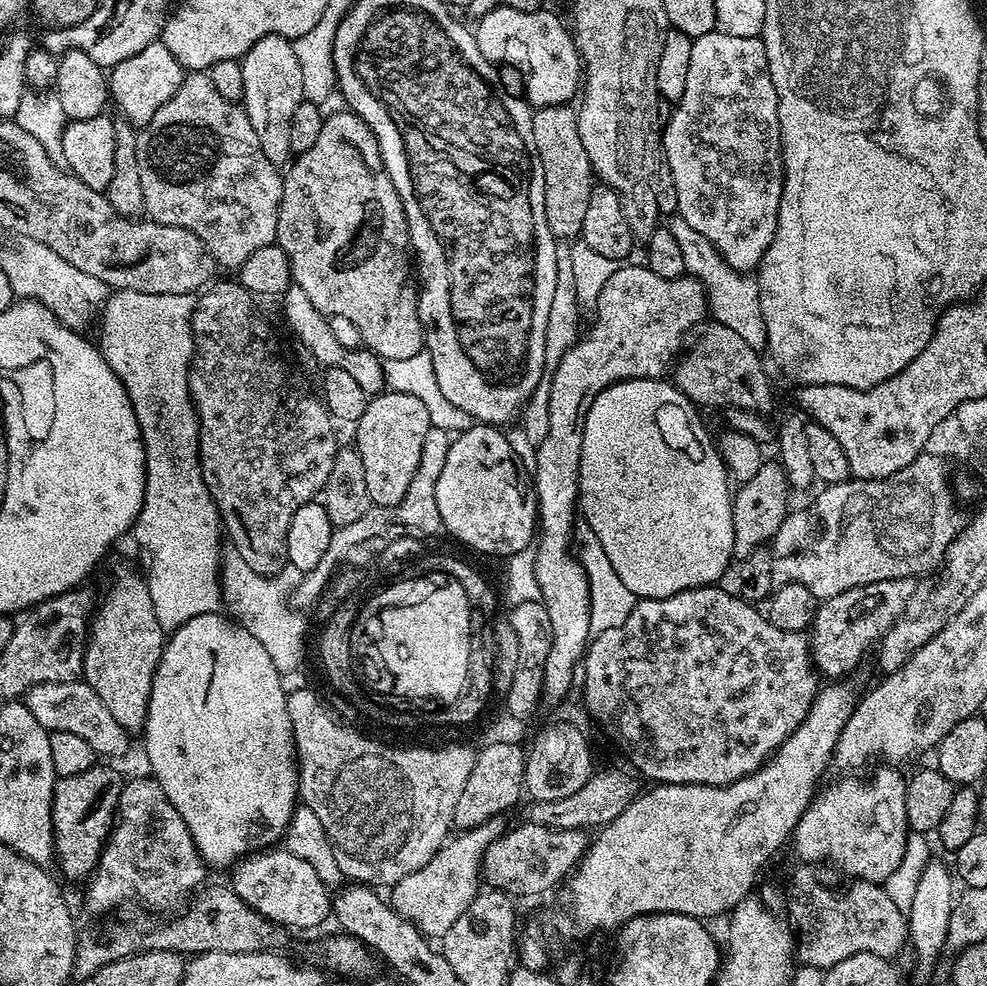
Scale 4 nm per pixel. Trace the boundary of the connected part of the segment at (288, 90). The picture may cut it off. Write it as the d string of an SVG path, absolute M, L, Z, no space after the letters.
M267 36L262 38L240 60L242 66L242 86L244 95L242 107L250 118L250 126L254 126L254 134L258 134L258 146L262 146L262 154L270 158L277 166L284 166L293 159L294 153L290 146L290 117L294 110L304 101L302 90L302 69L298 66L298 58L294 54L291 43L282 36Z

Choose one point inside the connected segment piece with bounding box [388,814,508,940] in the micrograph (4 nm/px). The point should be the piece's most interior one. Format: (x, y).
(433, 897)

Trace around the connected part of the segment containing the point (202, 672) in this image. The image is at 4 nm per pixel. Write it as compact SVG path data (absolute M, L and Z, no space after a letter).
M220 614L196 616L167 637L160 665L156 667L156 678L152 683L152 694L148 703L148 718L144 722L142 735L144 735L144 752L148 755L149 766L152 767L151 775L174 806L174 810L178 810L182 822L186 822L200 859L205 865L217 864L218 867L227 869L245 854L268 850L281 843L288 823L291 822L292 812L298 805L300 774L296 746L292 741L292 719L288 713L288 696L286 691L284 692L283 682L280 681L283 680L282 674L274 666L274 662L270 662L270 654L266 654L262 642L258 642L254 634L250 634L231 619L221 616Z

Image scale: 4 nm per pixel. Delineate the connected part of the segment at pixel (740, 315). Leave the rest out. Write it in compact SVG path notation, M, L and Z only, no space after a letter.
M690 225L680 226L680 230L672 230L672 233L678 246L682 246L682 258L686 258L685 273L697 277L708 296L711 319L722 326L730 326L730 330L734 330L734 334L741 336L751 348L763 349L768 335L766 322L762 318L759 283L751 275L737 272L728 265L721 258L720 251Z

